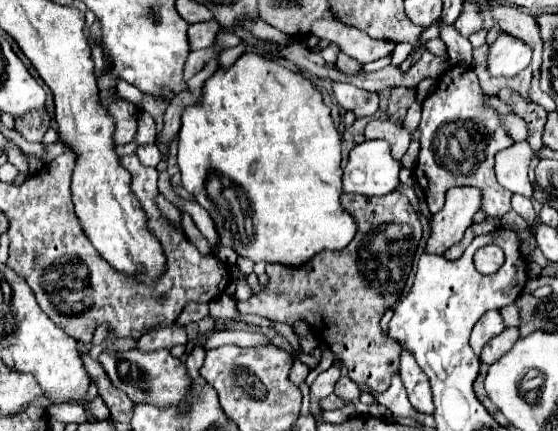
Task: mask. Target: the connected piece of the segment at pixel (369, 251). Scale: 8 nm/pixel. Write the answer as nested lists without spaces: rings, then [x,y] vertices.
[[[391,192],[381,198],[343,194],[341,206],[345,212],[353,214],[357,222],[357,234],[349,242],[349,246],[345,246],[345,250],[323,250],[301,266],[267,264],[265,268],[265,272],[269,274],[267,290],[261,294],[253,294],[249,300],[235,300],[235,302],[241,314],[259,314],[271,318],[273,322],[285,322],[285,324],[305,320],[311,326],[311,334],[317,336],[321,342],[325,342],[331,348],[331,352],[343,360],[343,364],[349,370],[349,378],[359,386],[361,384],[369,386],[373,396],[377,396],[389,388],[391,376],[397,374],[399,352],[401,352],[395,340],[383,338],[379,320],[385,314],[385,310],[399,300],[405,288],[413,256],[421,240],[421,222],[409,200],[399,192]]]

